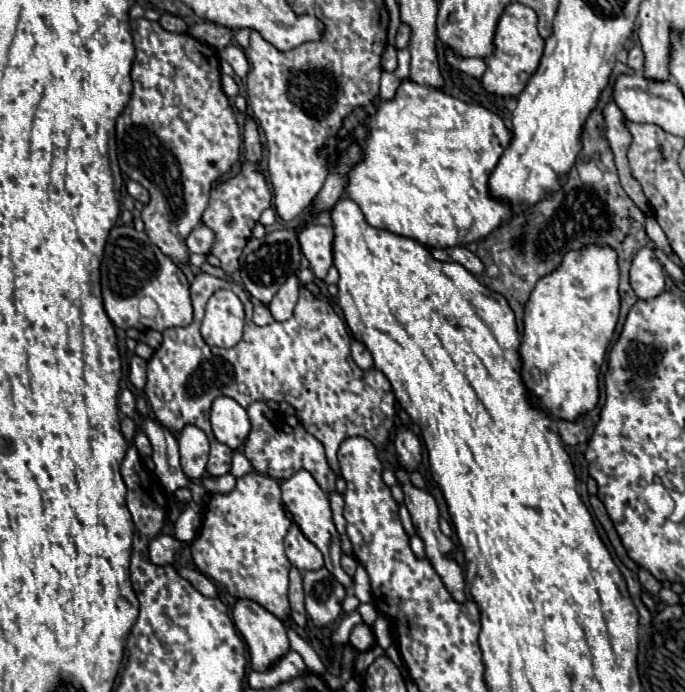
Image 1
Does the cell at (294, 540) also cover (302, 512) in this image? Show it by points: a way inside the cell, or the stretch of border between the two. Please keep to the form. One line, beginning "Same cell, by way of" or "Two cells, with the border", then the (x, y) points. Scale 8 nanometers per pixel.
Two cells, with the border (282, 503), (288, 506), (288, 510), (293, 514), (293, 519), (301, 528), (301, 531), (303, 531), (305, 537), (323, 554), (324, 568)

